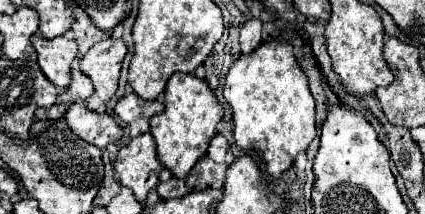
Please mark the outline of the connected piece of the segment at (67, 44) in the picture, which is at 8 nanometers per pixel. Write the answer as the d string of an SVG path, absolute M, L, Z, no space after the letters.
M33 36L33 46L39 54L37 64L43 70L43 74L59 88L67 88L71 78L71 62L77 56L77 42L69 40L65 36L57 36L53 40L43 36Z

